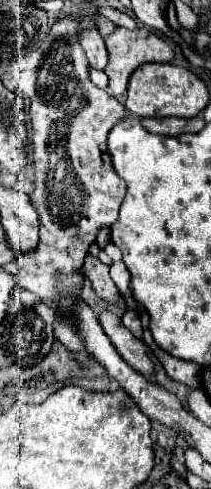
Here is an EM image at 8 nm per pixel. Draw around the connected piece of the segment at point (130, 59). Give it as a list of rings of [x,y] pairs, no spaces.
[[[118,26],[104,40],[106,40],[106,46],[108,46],[108,64],[104,68],[104,72],[108,76],[108,88],[106,90],[114,98],[118,98],[126,92],[128,78],[138,66],[142,66],[146,62],[172,62],[172,58],[174,58],[174,50],[162,38],[158,38],[154,32],[150,32],[148,28],[128,30],[128,28]]]

